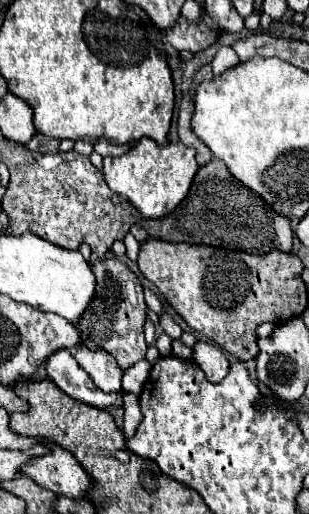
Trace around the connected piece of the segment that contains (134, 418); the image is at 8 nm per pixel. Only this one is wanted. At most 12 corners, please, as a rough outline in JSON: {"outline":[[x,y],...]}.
{"outline":[[125,394],[125,432],[133,438],[143,418],[139,396]]}

